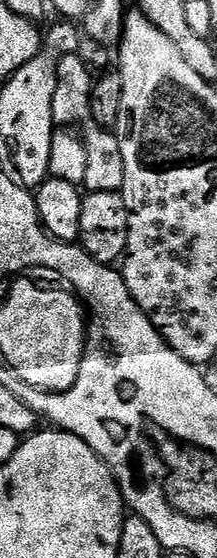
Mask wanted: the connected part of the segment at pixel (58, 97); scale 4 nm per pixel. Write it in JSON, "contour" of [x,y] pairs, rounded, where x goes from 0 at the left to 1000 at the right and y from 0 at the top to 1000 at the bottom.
{"contour":[[[313,118],[276,120],[263,161],[244,168],[244,211],[258,224],[341,231],[346,222],[392,222],[373,229],[392,262],[392,319],[378,335],[401,344],[548,344],[576,326],[576,290],[558,283],[558,262],[525,235],[452,229],[419,220],[419,152],[429,136],[401,129],[341,129]]]}

